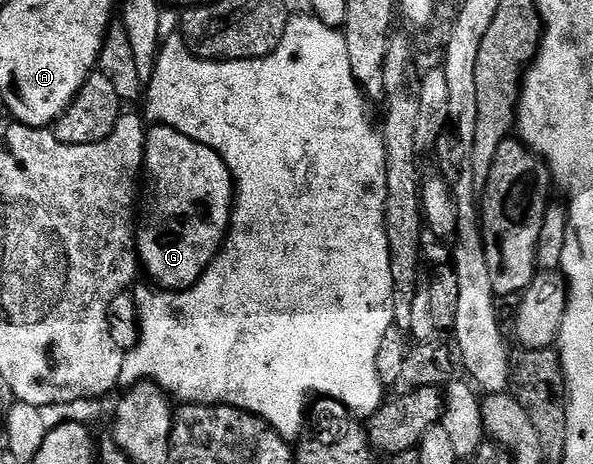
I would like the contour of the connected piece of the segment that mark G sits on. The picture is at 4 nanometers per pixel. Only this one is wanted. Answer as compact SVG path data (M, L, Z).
M153 125L145 136L143 175L149 178L149 212L145 228L136 232L137 254L158 288L184 289L192 286L217 258L231 227L231 208L235 203L235 180L219 152L197 143L170 127Z

